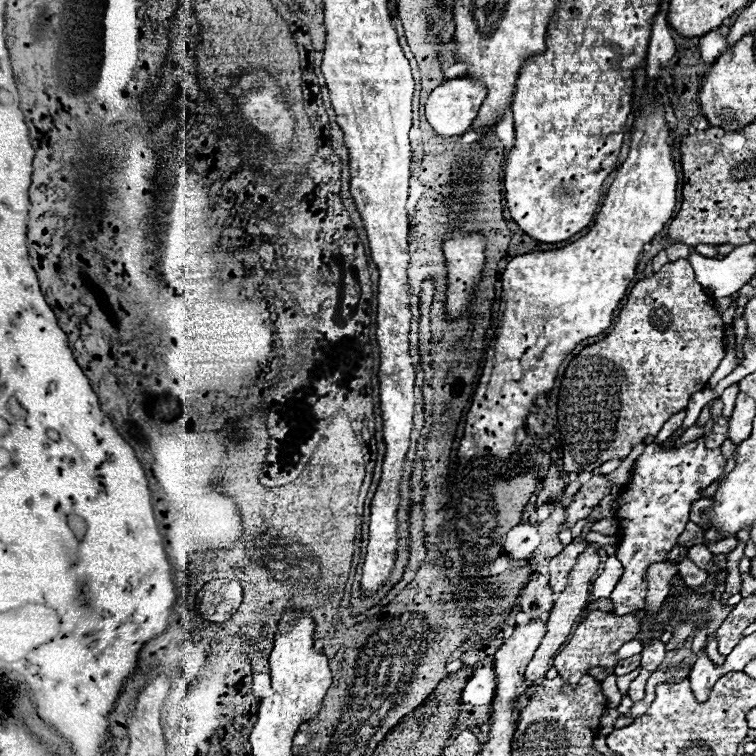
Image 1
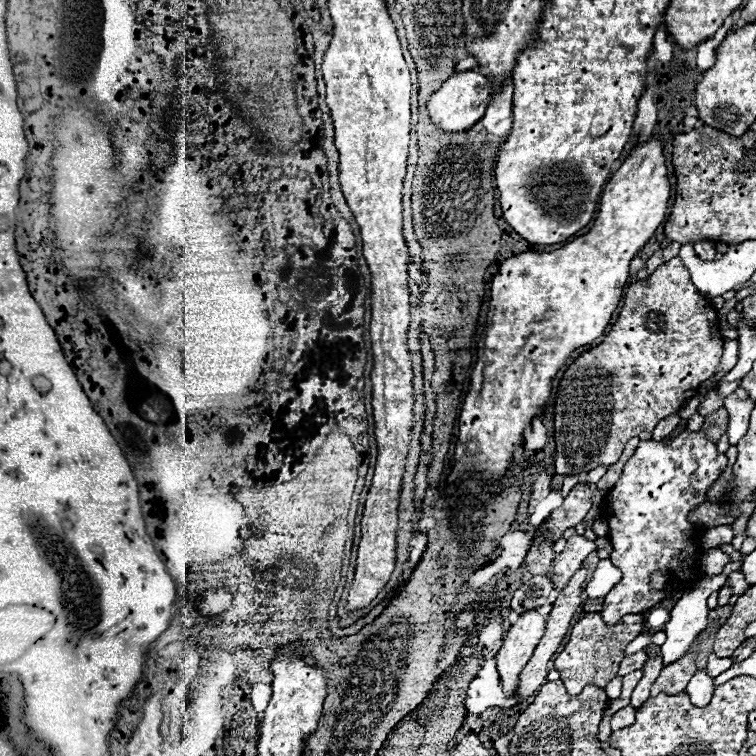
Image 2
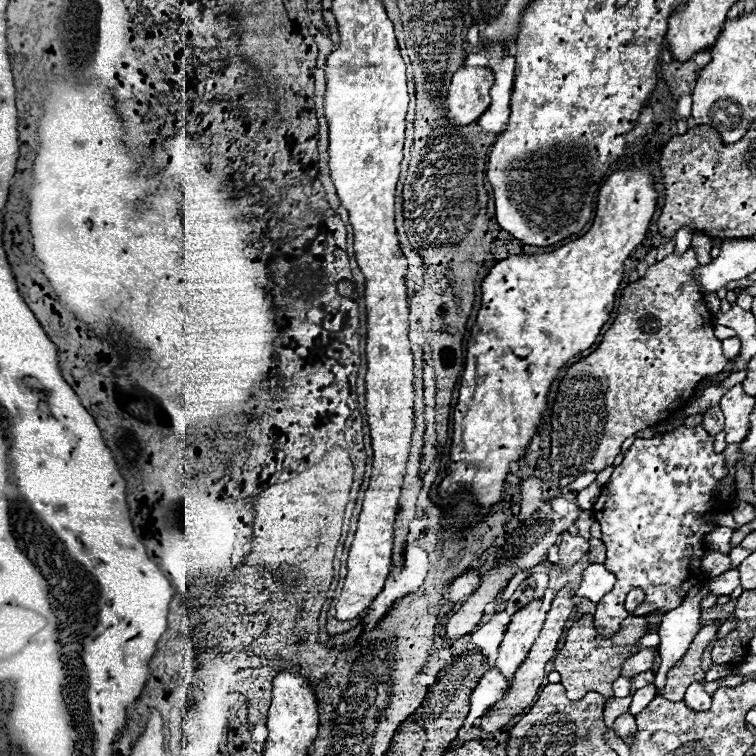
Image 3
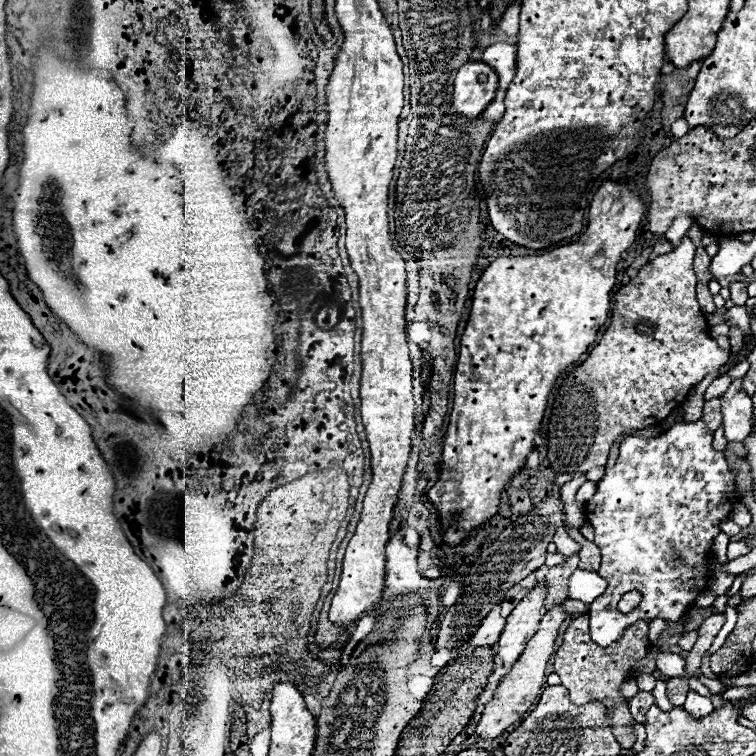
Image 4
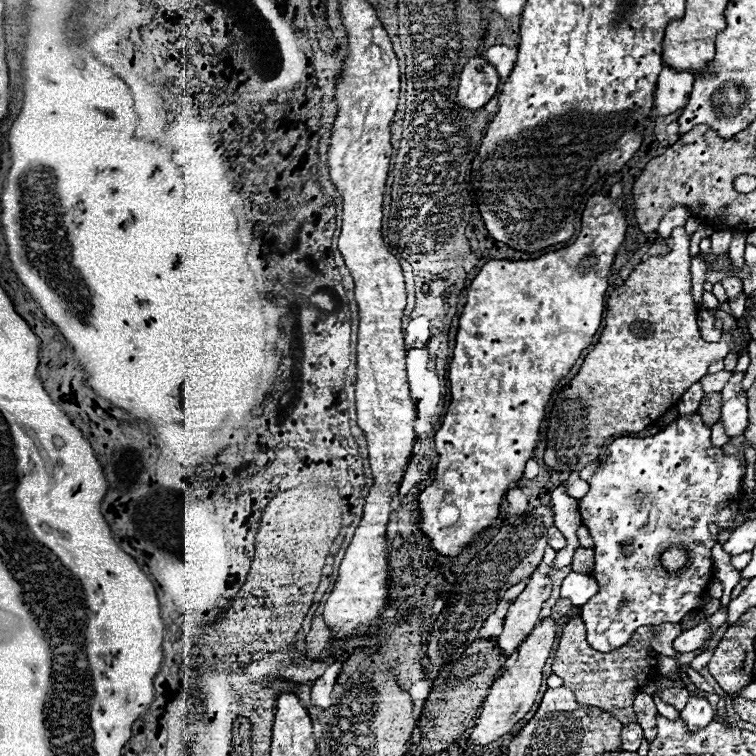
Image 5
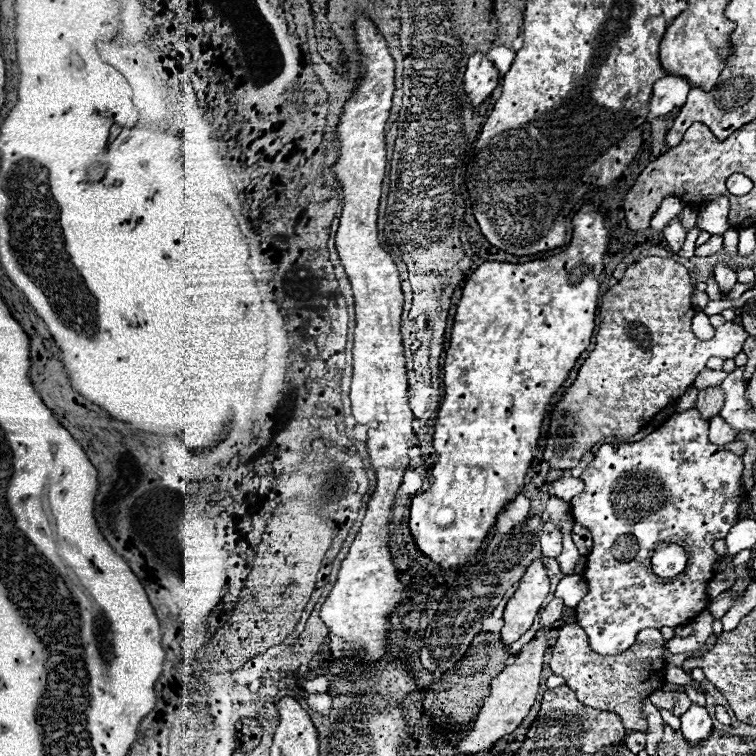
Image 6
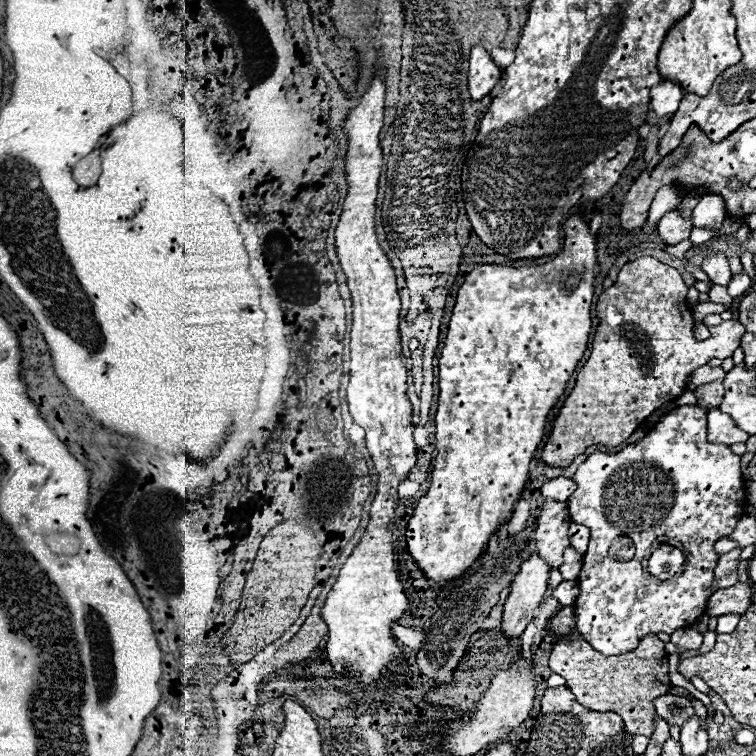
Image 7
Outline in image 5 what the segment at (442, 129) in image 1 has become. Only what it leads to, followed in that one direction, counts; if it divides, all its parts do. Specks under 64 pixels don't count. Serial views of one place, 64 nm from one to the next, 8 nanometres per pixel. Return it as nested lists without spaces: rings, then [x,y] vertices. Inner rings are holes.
[[[482,56],[470,58],[460,72],[458,106],[468,112],[482,110],[498,92],[498,82],[500,80],[492,64],[488,64]]]

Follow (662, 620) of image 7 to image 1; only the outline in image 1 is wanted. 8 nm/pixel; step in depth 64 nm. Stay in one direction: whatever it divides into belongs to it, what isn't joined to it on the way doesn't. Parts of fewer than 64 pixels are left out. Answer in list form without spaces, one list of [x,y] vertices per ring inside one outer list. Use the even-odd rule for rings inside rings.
[[[702,438],[692,440],[682,448],[662,448],[660,444],[646,444],[644,454],[636,458],[632,466],[634,474],[620,490],[618,524],[622,530],[622,542],[618,544],[616,558],[624,566],[624,576],[610,596],[616,616],[644,608],[646,568],[666,560],[666,554],[678,544],[678,536],[684,532],[684,526],[690,520],[688,514],[692,502],[702,498],[700,492],[722,474],[724,464],[726,458],[722,456],[722,452],[708,450]]]

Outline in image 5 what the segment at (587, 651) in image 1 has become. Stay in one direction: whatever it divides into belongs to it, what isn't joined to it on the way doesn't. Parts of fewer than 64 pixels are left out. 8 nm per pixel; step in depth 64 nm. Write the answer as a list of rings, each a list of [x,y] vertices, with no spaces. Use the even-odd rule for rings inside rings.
[[[574,618],[564,626],[552,672],[564,680],[564,686],[570,688],[580,706],[598,706],[610,714],[614,714],[620,722],[634,722],[632,702],[640,688],[658,676],[656,668],[656,652],[650,646],[652,628],[640,626],[630,636],[628,644],[612,650],[612,652],[596,652],[586,640],[586,626],[582,618]]]

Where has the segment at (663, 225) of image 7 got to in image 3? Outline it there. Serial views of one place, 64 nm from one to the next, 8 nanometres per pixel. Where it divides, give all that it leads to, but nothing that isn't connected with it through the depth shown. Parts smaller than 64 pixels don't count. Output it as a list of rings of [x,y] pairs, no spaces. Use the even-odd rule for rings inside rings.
[[[694,250],[684,256],[670,254],[648,268],[648,272],[622,290],[618,316],[604,334],[598,348],[578,360],[564,374],[552,414],[552,452],[550,462],[560,476],[578,476],[584,472],[600,472],[614,464],[620,446],[628,436],[656,426],[670,412],[682,408],[694,388],[704,378],[712,378],[724,370],[727,359],[722,354],[722,342],[714,336],[712,316],[702,300],[702,292],[692,278],[692,268],[698,266]]]

